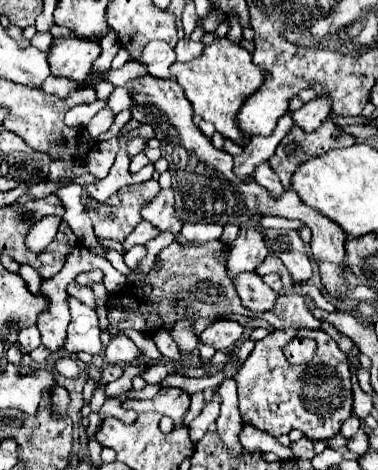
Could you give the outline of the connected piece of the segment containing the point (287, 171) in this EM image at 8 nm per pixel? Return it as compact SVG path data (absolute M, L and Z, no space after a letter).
M325 120L319 126L319 130L309 134L305 134L295 126L291 128L291 132L287 132L285 140L277 146L277 152L269 162L271 162L271 168L277 172L281 184L289 188L291 176L301 162L313 156L321 156L333 148L345 148L353 144L355 144L355 138L345 132L339 132L333 120Z

